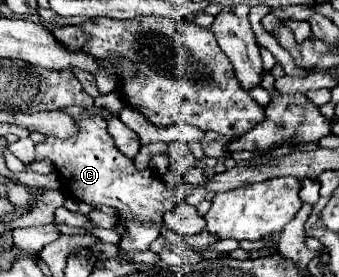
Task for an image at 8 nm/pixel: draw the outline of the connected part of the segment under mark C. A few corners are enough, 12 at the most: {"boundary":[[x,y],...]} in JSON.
{"boundary":[[99,114],[47,136],[65,190],[109,206],[123,254],[145,252],[181,198],[121,154]]}

